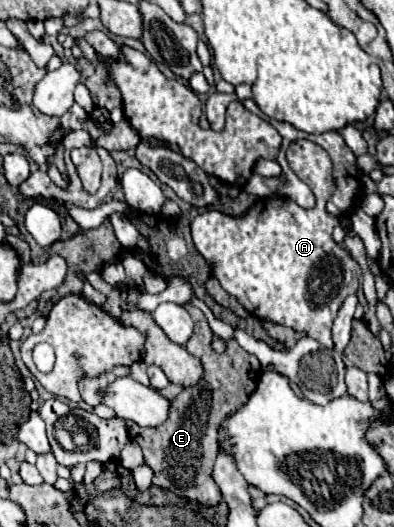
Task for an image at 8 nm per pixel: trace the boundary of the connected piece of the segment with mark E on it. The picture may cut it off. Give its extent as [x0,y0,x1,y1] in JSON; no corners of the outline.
[126,305,260,505]

